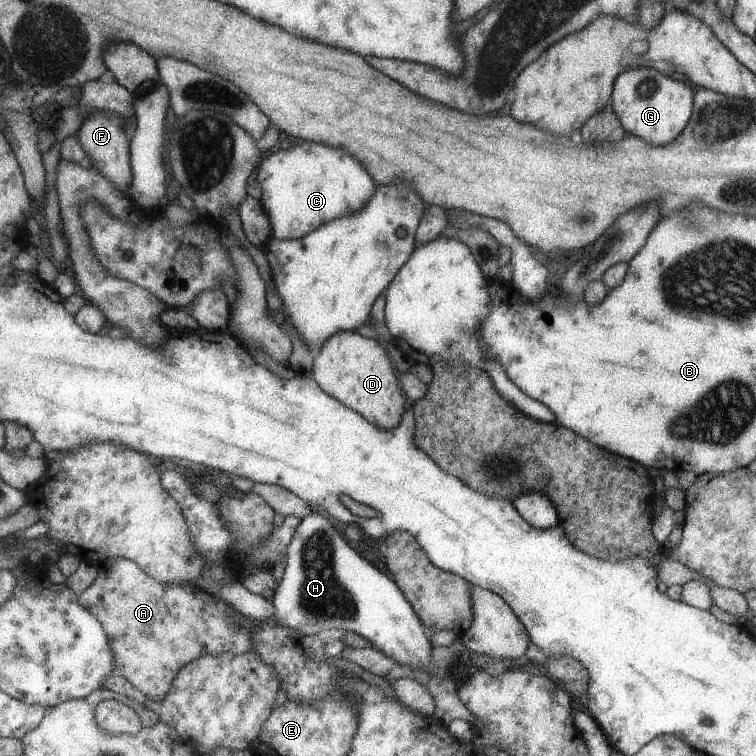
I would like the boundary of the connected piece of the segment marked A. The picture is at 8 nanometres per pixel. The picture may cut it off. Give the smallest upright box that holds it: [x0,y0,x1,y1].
[78,559,253,702]

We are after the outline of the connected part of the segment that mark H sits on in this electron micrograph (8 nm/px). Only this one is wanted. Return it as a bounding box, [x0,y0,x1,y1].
[272,510,431,672]

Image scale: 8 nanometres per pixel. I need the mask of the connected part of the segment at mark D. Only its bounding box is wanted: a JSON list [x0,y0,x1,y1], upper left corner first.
[311,331,403,430]

